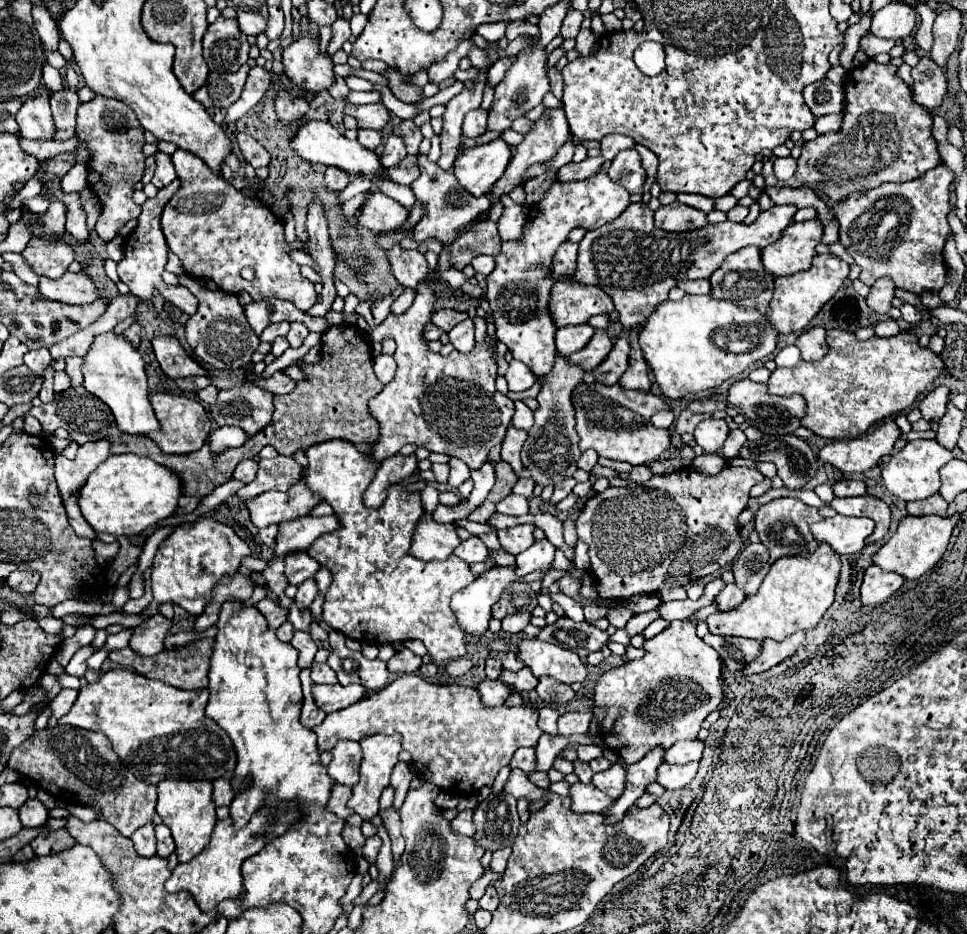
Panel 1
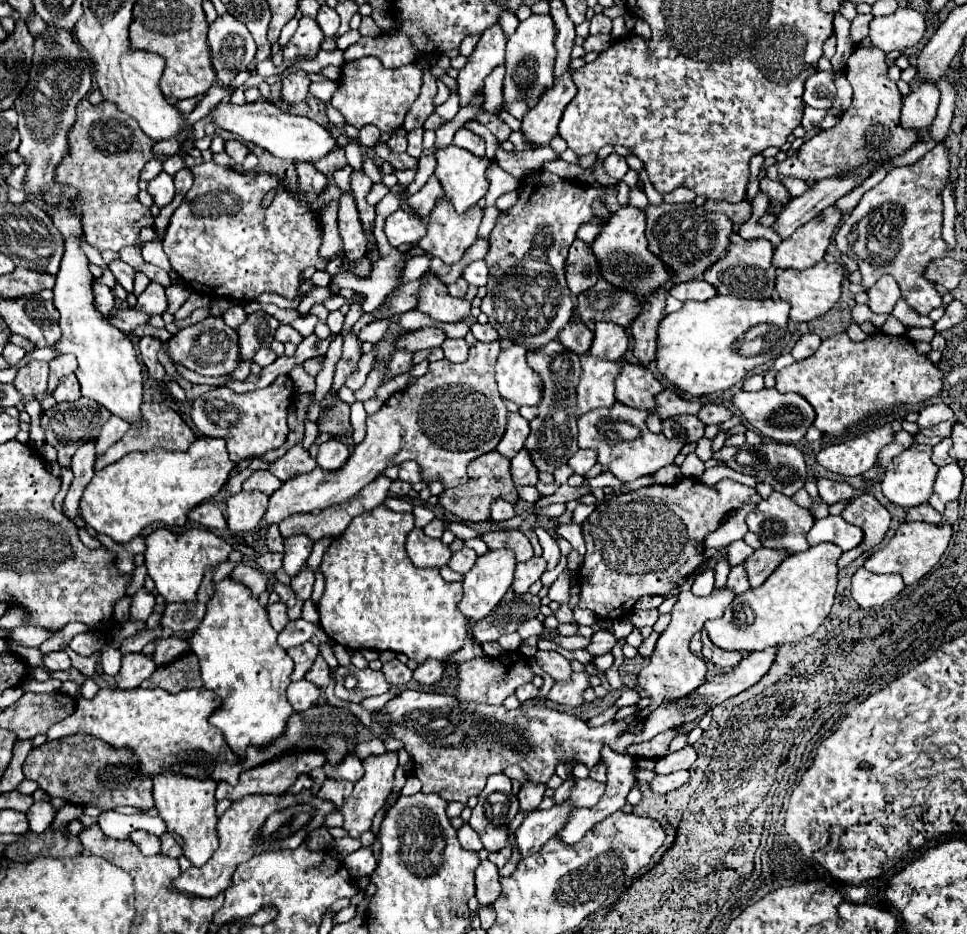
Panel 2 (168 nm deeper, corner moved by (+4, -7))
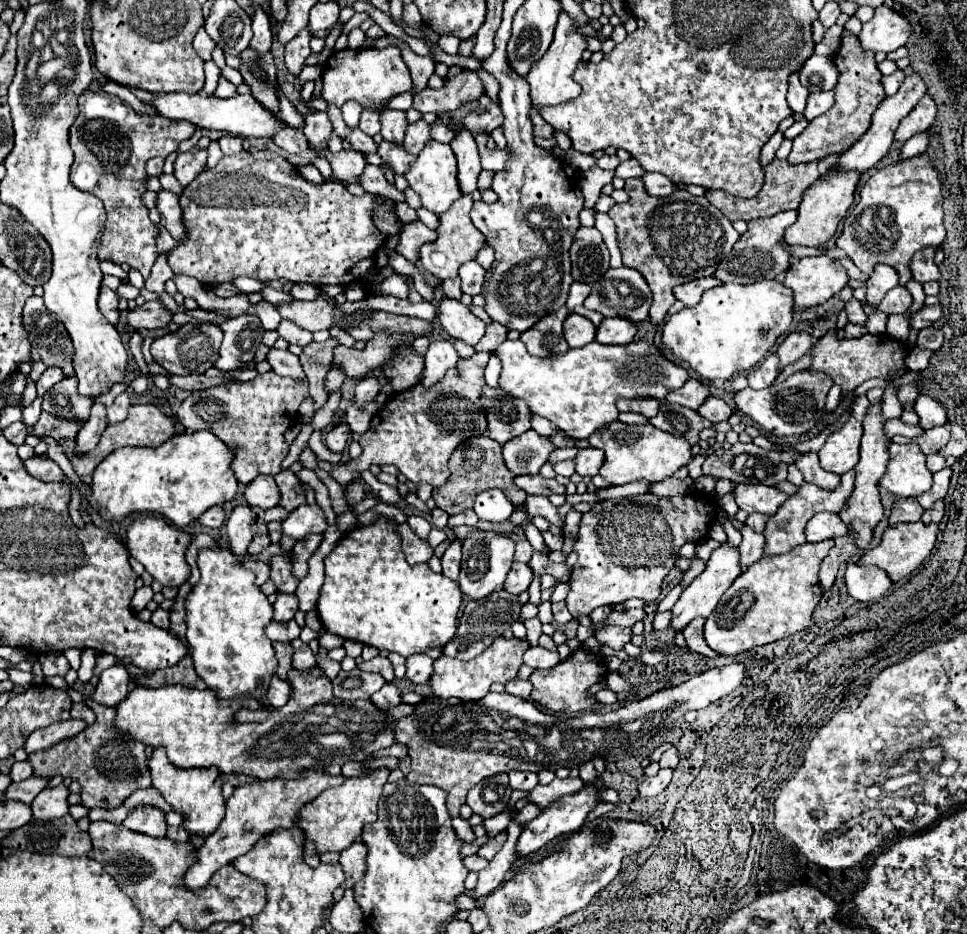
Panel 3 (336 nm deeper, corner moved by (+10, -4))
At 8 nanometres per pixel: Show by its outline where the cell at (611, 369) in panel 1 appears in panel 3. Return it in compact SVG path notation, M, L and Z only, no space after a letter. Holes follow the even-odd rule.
M635 397L635 399L617 399L619 411L635 411L643 413L645 417L653 417L659 411L659 401L653 397Z

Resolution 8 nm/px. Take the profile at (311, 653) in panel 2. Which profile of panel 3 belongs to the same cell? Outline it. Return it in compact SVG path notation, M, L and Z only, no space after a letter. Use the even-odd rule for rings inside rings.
M273 643L277 659L279 659L279 669L277 669L277 677L287 681L287 673L291 669L291 661L293 661L293 645L291 643Z

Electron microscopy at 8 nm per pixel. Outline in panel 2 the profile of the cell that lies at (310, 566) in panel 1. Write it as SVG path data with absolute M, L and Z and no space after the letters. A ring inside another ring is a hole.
M295 534L291 538L285 538L285 558L283 558L283 568L287 570L287 574L295 576L303 562L307 562L309 554L311 554L313 542L309 538L305 538L305 534Z

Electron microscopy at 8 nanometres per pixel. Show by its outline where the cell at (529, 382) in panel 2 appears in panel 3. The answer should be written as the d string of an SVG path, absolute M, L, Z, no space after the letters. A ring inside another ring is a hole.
M503 341L495 353L501 361L499 387L513 399L521 399L527 407L553 421L573 439L587 439L595 429L617 419L617 397L653 395L665 399L665 395L687 381L687 371L669 363L655 345L645 341L633 341L629 345L601 345L591 341L581 349L569 349L561 357L537 359L531 357L525 345L517 341Z

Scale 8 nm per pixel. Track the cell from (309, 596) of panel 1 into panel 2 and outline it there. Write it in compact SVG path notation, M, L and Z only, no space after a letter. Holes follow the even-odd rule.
M305 564L303 570L291 580L291 588L295 590L295 594L297 594L299 600L309 600L311 598L311 590L313 590L313 582L315 582L315 574Z

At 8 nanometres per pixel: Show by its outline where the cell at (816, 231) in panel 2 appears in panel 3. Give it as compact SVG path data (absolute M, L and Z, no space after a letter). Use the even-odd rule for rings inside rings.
M837 171L837 173L825 173L817 179L817 183L813 183L805 195L803 201L797 209L797 221L785 229L785 241L789 245L805 245L805 247L823 247L837 231L839 221L845 217L847 209L853 203L853 193L855 193L855 185L859 181L859 173L849 171Z

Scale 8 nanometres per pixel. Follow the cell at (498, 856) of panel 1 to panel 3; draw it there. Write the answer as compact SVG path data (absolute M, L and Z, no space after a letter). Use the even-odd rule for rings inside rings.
M501 831L501 833L499 833L499 835L495 835L489 843L485 843L483 847L479 847L477 855L479 855L479 857L483 857L483 859L487 859L487 861L491 861L491 859L497 855L497 851L503 847L505 839L507 839L507 833L505 833L505 831Z

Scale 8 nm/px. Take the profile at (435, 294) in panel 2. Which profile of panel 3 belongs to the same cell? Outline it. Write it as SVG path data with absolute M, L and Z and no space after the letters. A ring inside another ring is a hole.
M443 297L437 309L437 317L441 327L453 337L463 339L469 345L477 345L485 333L485 323L475 317L461 301Z

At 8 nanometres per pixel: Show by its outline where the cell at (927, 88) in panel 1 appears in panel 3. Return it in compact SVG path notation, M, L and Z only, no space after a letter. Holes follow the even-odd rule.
M923 95L919 99L919 103L913 107L913 111L901 119L899 123L899 129L895 131L895 139L897 141L907 141L911 135L915 133L921 133L921 131L927 131L931 125L933 125L933 119L935 119L935 103L931 99L931 95Z

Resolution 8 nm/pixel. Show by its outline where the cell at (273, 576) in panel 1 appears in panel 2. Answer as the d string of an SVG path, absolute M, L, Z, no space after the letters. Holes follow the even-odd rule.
M265 552L257 558L257 564L263 572L277 572L281 568L281 562L283 562L283 554L277 554L277 552Z

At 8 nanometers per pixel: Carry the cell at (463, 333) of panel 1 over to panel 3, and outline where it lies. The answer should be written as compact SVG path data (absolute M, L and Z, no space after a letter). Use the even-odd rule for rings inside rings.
M447 339L433 341L429 345L429 349L427 349L427 355L425 355L425 377L423 377L421 383L425 387L431 387L457 361L459 361L459 355L457 355L457 351L455 351L451 341L447 341Z

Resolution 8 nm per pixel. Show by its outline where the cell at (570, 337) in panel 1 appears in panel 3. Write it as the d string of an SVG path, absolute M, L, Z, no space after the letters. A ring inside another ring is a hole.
M571 313L563 323L563 337L569 347L583 347L595 339L595 325L577 313Z

